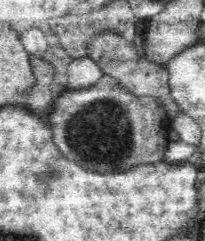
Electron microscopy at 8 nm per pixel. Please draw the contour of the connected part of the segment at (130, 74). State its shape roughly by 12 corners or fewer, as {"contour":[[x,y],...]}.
{"contour":[[104,31],[87,57],[136,96],[181,111],[167,67],[140,57],[132,41]]}

